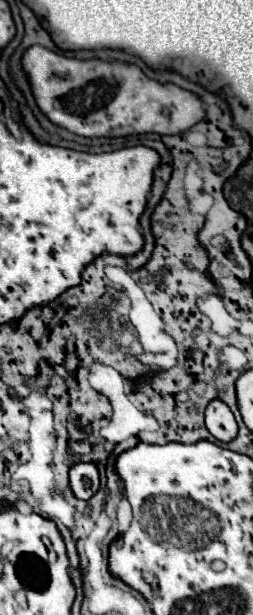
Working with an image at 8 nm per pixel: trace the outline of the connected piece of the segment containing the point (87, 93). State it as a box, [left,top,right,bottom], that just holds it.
[22,46,204,138]

